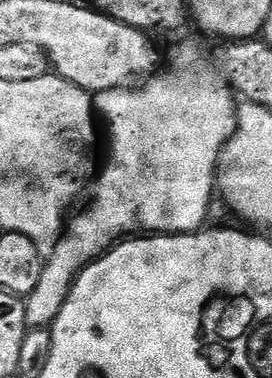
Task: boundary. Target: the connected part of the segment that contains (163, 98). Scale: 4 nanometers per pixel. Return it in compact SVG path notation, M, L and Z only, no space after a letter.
M188 43L173 49L172 68L163 71L153 74L139 85L110 89L95 96L95 110L103 126L104 123L108 126L108 147L112 150L112 160L95 180L96 192L92 195L92 204L65 226L58 245L44 260L38 289L24 299L29 328L51 328L58 313L62 313L62 305L77 275L125 237L133 233L183 235L189 231L199 231L209 222L208 210L212 207L212 195L214 199L216 191L216 162L236 132L238 99L227 79L209 60L208 63L204 60L198 48Z

